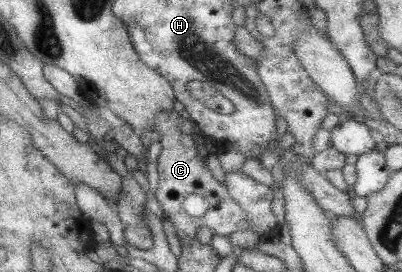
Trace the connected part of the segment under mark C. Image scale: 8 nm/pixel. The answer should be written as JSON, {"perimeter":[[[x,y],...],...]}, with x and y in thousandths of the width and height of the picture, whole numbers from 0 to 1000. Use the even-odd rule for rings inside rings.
{"perimeter":[[[400,408],[391,415],[386,441],[386,474],[398,489],[398,551],[388,574],[383,610],[391,618],[393,688],[381,724],[391,735],[405,790],[418,801],[438,849],[438,871],[448,901],[468,901],[488,871],[490,835],[507,831],[522,842],[532,864],[565,871],[572,857],[587,849],[619,849],[624,827],[614,816],[614,790],[604,768],[582,739],[562,702],[557,676],[540,669],[512,618],[512,596],[505,599],[488,574],[488,529],[478,522],[478,500],[453,493],[443,482],[440,460],[453,445],[443,412]],[[468,717],[500,717],[515,746],[512,776],[498,798],[468,790],[455,772],[458,732]]]}

